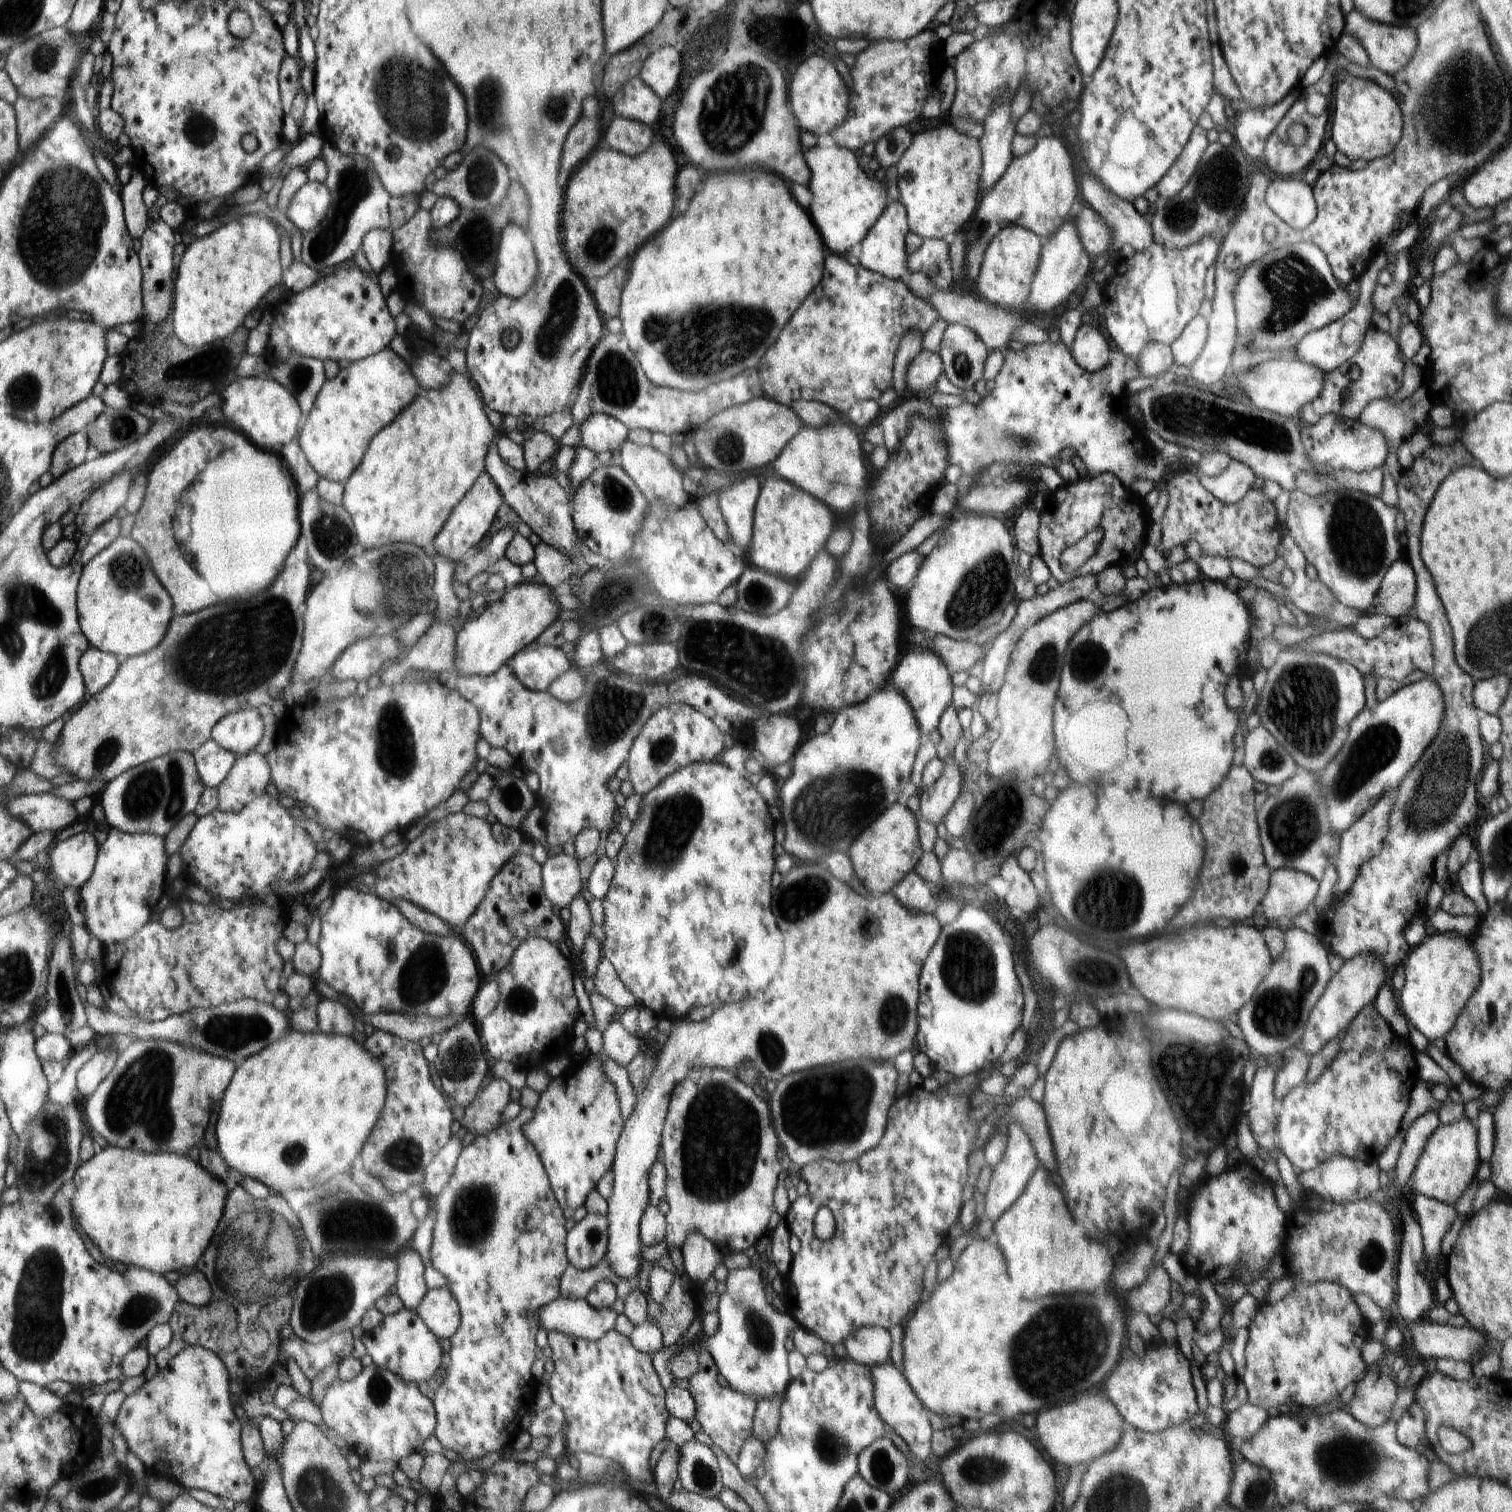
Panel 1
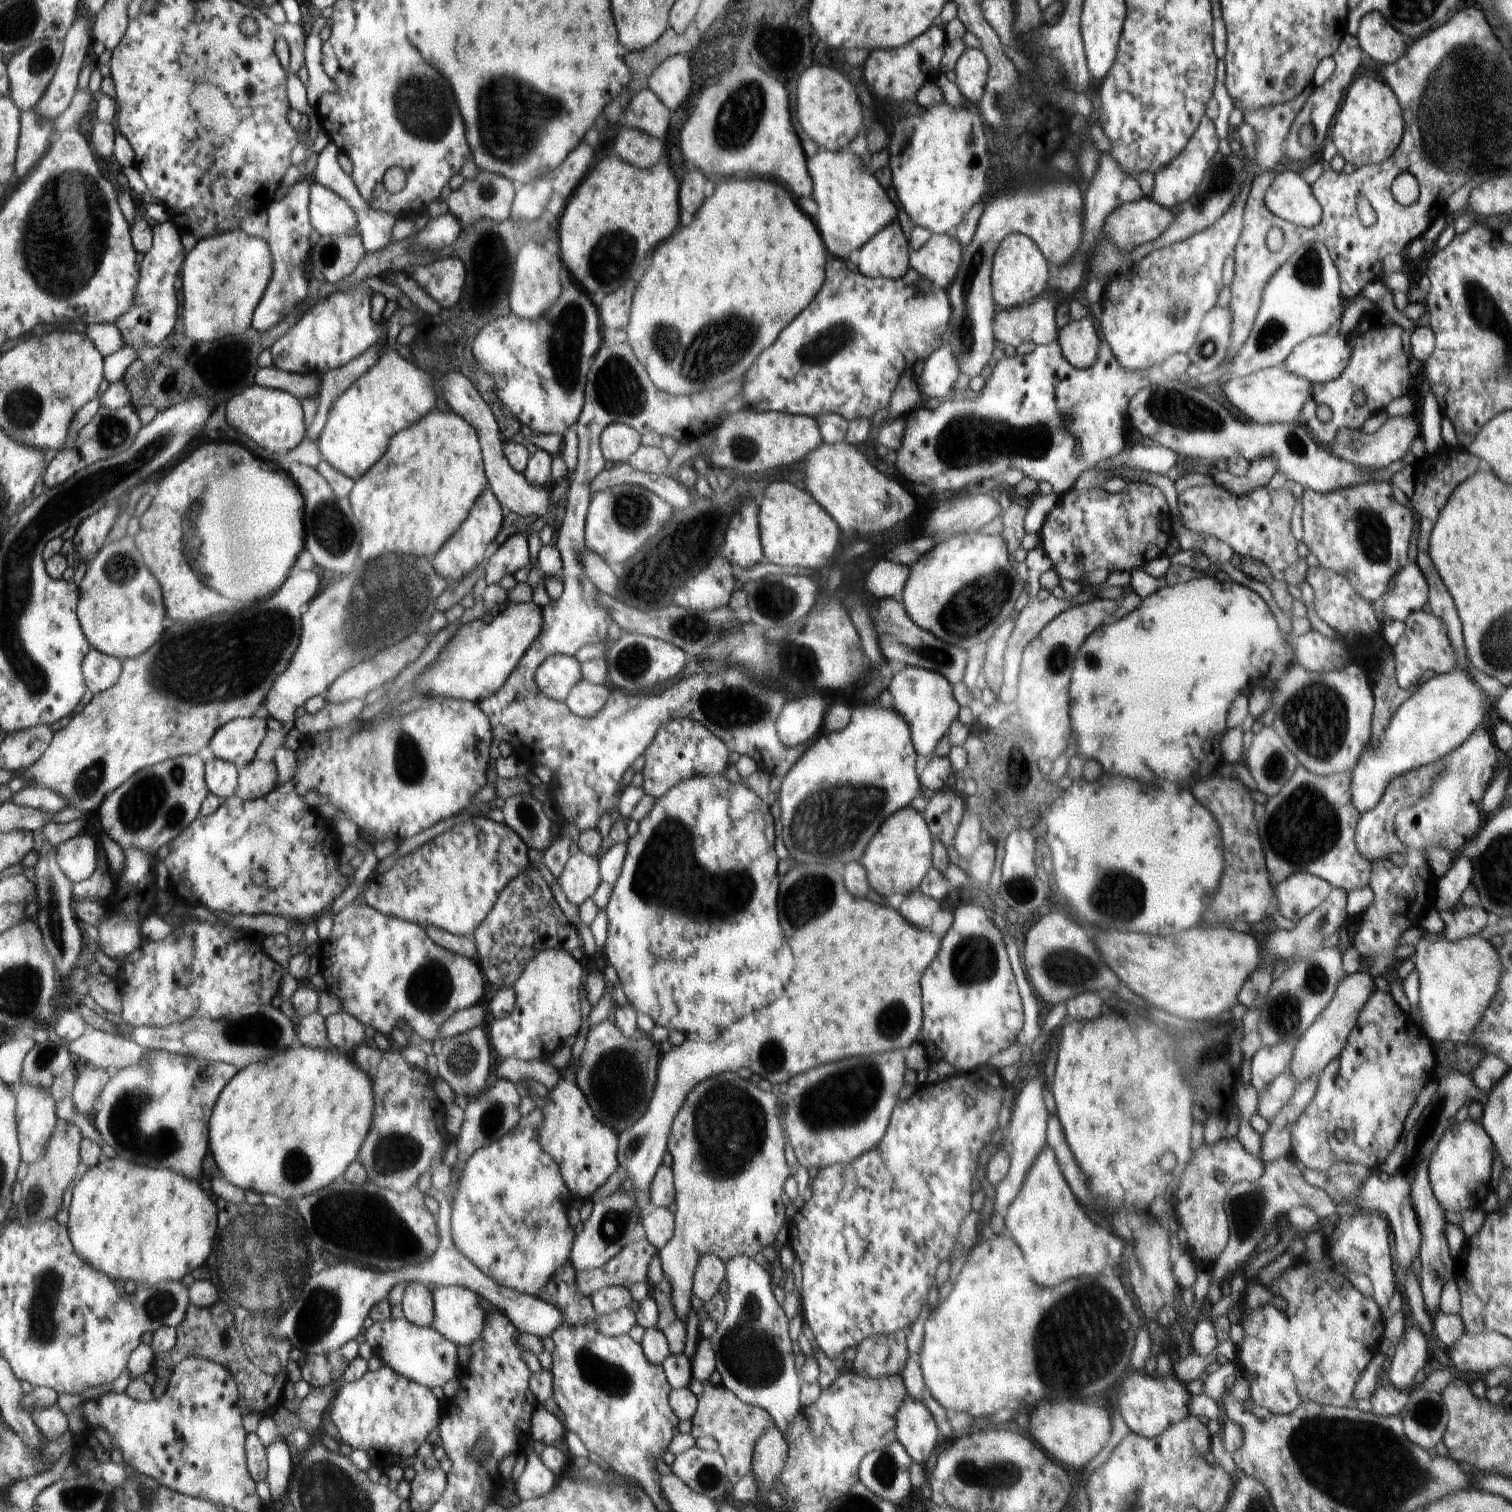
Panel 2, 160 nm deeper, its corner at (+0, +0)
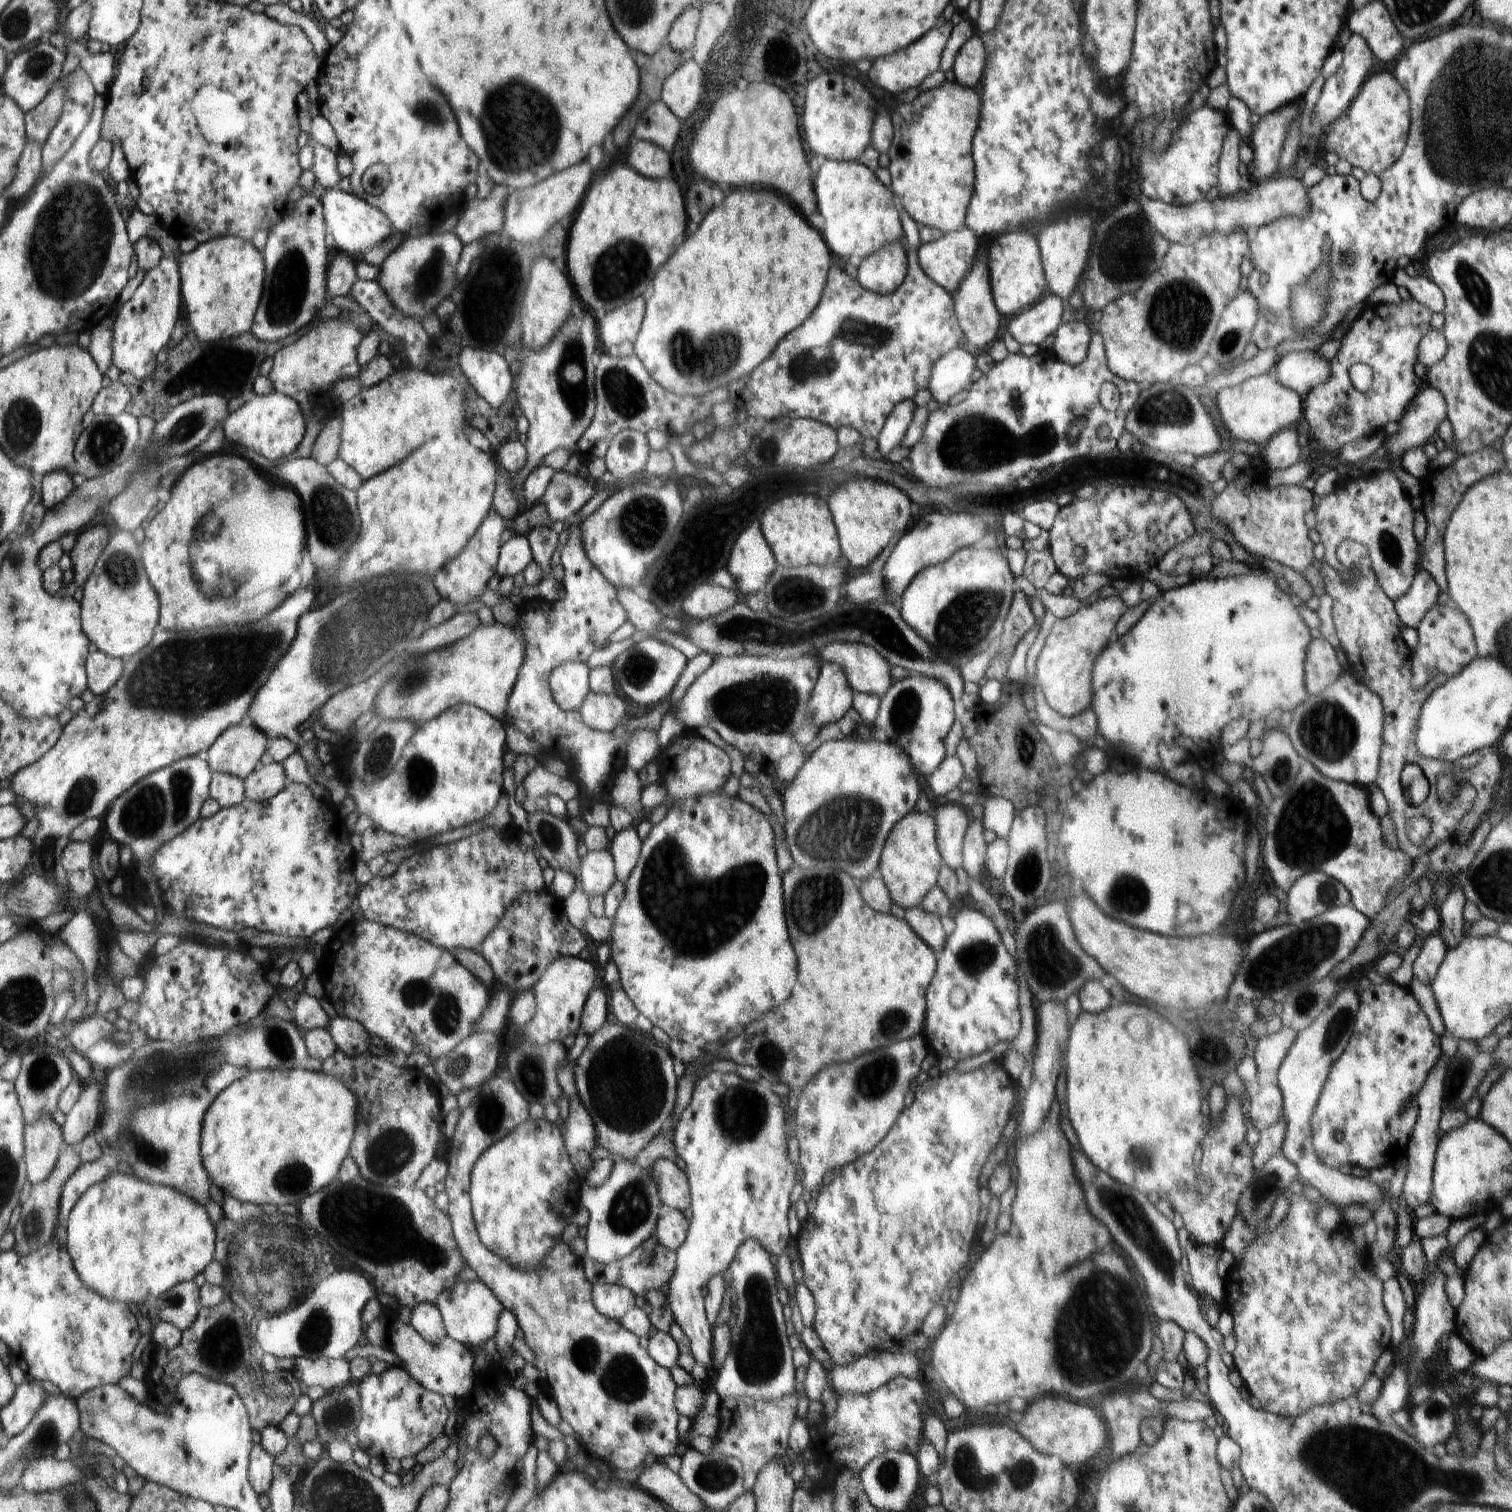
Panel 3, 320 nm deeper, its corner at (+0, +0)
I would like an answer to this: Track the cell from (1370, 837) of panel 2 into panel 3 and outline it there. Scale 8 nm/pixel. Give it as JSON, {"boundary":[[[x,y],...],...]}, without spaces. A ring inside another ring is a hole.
{"boundary":[[[1343,540],[1340,544],[1340,549],[1338,552],[1338,560],[1340,563],[1346,567],[1352,567],[1354,564],[1360,568],[1361,577],[1357,583],[1353,586],[1348,586],[1340,580],[1338,572],[1331,566],[1323,562],[1320,572],[1323,576],[1323,581],[1325,584],[1325,591],[1327,595],[1333,600],[1333,623],[1335,624],[1336,634],[1338,640],[1340,641],[1341,648],[1344,650],[1350,672],[1356,676],[1356,680],[1362,683],[1369,691],[1372,691],[1380,700],[1382,701],[1383,711],[1384,711],[1384,724],[1383,724],[1383,745],[1381,748],[1380,758],[1379,758],[1379,771],[1375,784],[1382,791],[1382,794],[1386,797],[1389,816],[1394,819],[1394,824],[1396,826],[1396,834],[1398,837],[1399,847],[1412,858],[1418,858],[1422,854],[1430,851],[1438,846],[1442,841],[1446,839],[1453,838],[1455,836],[1455,828],[1457,824],[1464,818],[1464,815],[1472,808],[1474,799],[1476,798],[1476,789],[1469,784],[1463,783],[1459,785],[1459,792],[1455,797],[1455,800],[1450,805],[1443,805],[1440,799],[1437,797],[1437,780],[1440,776],[1449,773],[1450,771],[1460,771],[1462,769],[1470,768],[1479,762],[1483,756],[1480,752],[1474,751],[1469,755],[1463,756],[1462,758],[1455,760],[1453,763],[1446,762],[1443,760],[1432,760],[1431,758],[1426,758],[1425,756],[1419,755],[1418,747],[1415,747],[1415,729],[1418,728],[1419,714],[1423,704],[1427,698],[1440,686],[1444,684],[1444,676],[1442,676],[1442,682],[1438,680],[1428,680],[1426,686],[1414,688],[1411,685],[1411,680],[1413,677],[1412,665],[1411,665],[1411,651],[1408,649],[1404,639],[1402,639],[1402,629],[1400,629],[1400,619],[1398,613],[1395,609],[1395,602],[1388,598],[1388,595],[1382,590],[1382,587],[1377,581],[1377,576],[1372,568],[1372,563],[1370,560],[1370,555],[1367,554],[1367,548],[1363,544],[1357,543],[1356,541]],[[1407,764],[1418,765],[1427,775],[1429,782],[1430,794],[1428,798],[1420,804],[1413,805],[1408,804],[1404,800],[1404,792],[1402,792],[1402,787],[1400,784],[1401,772],[1404,766]],[[1426,816],[1431,823],[1431,829],[1428,836],[1424,839],[1424,842],[1416,844],[1412,842],[1407,837],[1407,828],[1405,825],[1407,821],[1412,818]]]}

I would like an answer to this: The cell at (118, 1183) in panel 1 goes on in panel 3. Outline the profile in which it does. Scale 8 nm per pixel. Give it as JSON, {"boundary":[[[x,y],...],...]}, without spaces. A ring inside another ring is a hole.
{"boundary":[[[113,1172],[109,1177],[101,1183],[90,1187],[80,1199],[77,1200],[76,1206],[72,1210],[68,1218],[67,1241],[66,1248],[69,1249],[73,1264],[77,1269],[82,1282],[97,1292],[102,1297],[106,1297],[109,1301],[120,1301],[124,1304],[131,1304],[140,1310],[145,1310],[148,1305],[155,1302],[157,1298],[164,1295],[166,1291],[172,1290],[178,1283],[192,1281],[196,1274],[200,1274],[214,1258],[214,1226],[206,1214],[206,1210],[202,1206],[198,1206],[194,1200],[190,1200],[188,1196],[166,1188],[166,1186],[156,1186],[156,1184],[146,1184],[134,1176],[124,1176]]]}

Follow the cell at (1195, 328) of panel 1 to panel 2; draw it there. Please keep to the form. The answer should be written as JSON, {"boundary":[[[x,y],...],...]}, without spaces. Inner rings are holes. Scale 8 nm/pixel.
{"boundary":[[[1229,306],[1214,307],[1204,317],[1202,330],[1186,354],[1202,372],[1211,372],[1225,360],[1231,343],[1233,312]]]}

